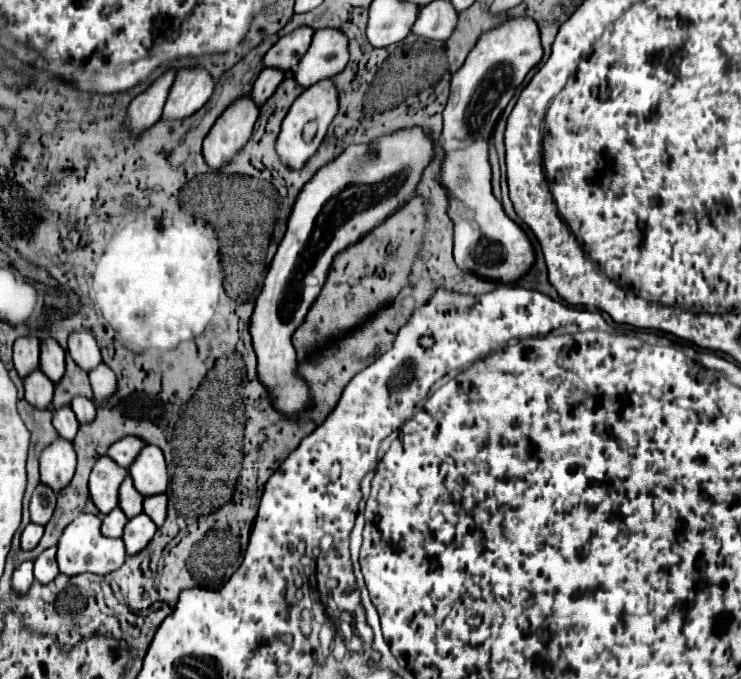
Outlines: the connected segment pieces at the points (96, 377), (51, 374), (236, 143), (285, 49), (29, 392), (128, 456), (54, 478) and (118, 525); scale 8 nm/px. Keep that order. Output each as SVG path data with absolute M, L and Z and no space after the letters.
M100 364L98 368L92 370L90 384L94 392L94 402L104 402L104 398L110 398L116 392L114 372L106 364Z
M44 340L40 344L40 370L54 382L58 384L64 376L64 350L56 340Z
M250 94L232 102L204 138L206 162L212 168L220 168L230 162L230 158L238 154L240 148L250 140L256 118L258 106L250 98Z
M298 26L290 34L282 36L264 56L264 66L270 68L280 68L280 70L290 70L296 68L302 54L308 50L312 42L314 30L310 26Z
M34 370L28 378L24 378L24 388L26 388L26 400L36 406L36 408L48 408L54 396L54 384L40 372Z
M124 436L122 440L114 442L110 448L108 448L108 456L120 464L122 468L130 468L132 462L136 460L136 456L140 454L140 450L146 446L144 440L136 438L136 436Z
M58 438L40 456L40 480L60 494L72 480L76 468L76 452L72 442Z
M114 508L108 516L104 516L102 534L108 538L122 538L126 522L128 522L128 518L124 516L124 512L120 508Z

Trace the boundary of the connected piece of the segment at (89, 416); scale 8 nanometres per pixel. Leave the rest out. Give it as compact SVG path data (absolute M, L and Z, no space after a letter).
M82 396L72 400L72 410L74 410L74 414L76 414L80 424L88 424L88 422L92 422L96 418L94 402L88 400L88 398L82 398Z

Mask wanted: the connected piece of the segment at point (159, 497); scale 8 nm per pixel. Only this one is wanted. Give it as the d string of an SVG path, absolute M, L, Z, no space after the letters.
M156 494L156 496L146 496L144 498L144 514L148 514L156 526L164 524L166 506L168 506L166 494Z

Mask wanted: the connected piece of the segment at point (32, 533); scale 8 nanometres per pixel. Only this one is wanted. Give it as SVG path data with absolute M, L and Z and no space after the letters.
M28 524L28 526L24 528L24 532L22 532L20 548L22 548L22 550L32 550L32 548L40 542L42 534L44 534L44 528L42 528L42 526L38 526L38 524Z

